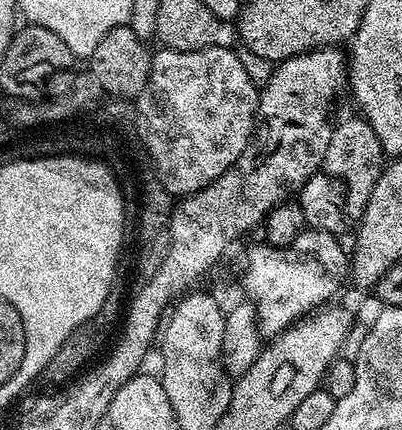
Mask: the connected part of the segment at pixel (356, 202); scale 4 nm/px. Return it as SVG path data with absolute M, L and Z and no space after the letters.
M360 116L341 119L334 125L330 143L327 144L322 171L332 179L343 181L343 210L346 217L359 220L366 210L371 191L385 167L385 153L368 121Z

